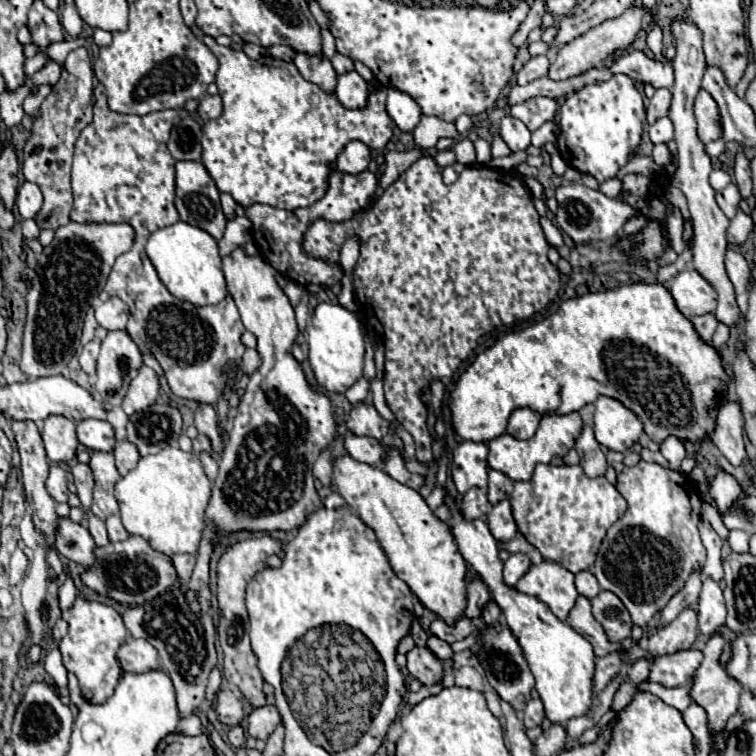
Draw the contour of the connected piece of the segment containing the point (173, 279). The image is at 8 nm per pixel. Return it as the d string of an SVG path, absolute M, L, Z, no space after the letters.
M178 221L174 225L156 229L146 243L146 255L166 289L182 301L190 301L194 305L212 305L220 303L228 295L226 279L220 267L218 245L206 231L198 227Z

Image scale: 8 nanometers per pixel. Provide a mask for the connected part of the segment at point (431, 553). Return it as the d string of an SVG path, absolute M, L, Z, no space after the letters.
M348 455L334 461L334 485L352 511L374 529L394 573L412 589L424 607L446 623L462 617L462 607L466 607L466 599L462 599L466 595L466 561L458 547L454 547L450 527L434 517L418 491L394 481L380 467L360 463Z

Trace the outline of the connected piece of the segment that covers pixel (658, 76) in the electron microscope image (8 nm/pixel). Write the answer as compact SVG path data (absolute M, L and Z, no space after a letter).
M634 49L624 53L610 69L598 69L596 79L602 83L612 73L624 73L634 81L652 83L656 89L658 87L670 89L674 85L674 71L670 61L652 61L642 51L634 51Z

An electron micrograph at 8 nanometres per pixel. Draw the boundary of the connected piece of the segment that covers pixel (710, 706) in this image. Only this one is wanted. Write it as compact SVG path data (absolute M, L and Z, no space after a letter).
M716 631L714 635L710 635L710 639L708 639L706 645L704 645L704 661L702 661L702 665L698 667L698 671L694 673L696 679L694 679L692 685L690 685L694 703L698 703L700 707L704 707L706 713L708 713L708 727L710 727L710 731L716 733L716 749L722 749L722 747L724 747L726 735L722 733L722 729L726 727L728 717L732 717L732 715L738 711L738 697L740 697L740 693L742 693L742 685L740 685L736 679L732 679L732 677L726 673L726 669L718 667L718 655L722 653L724 643L726 643L726 639L724 639L722 633Z

